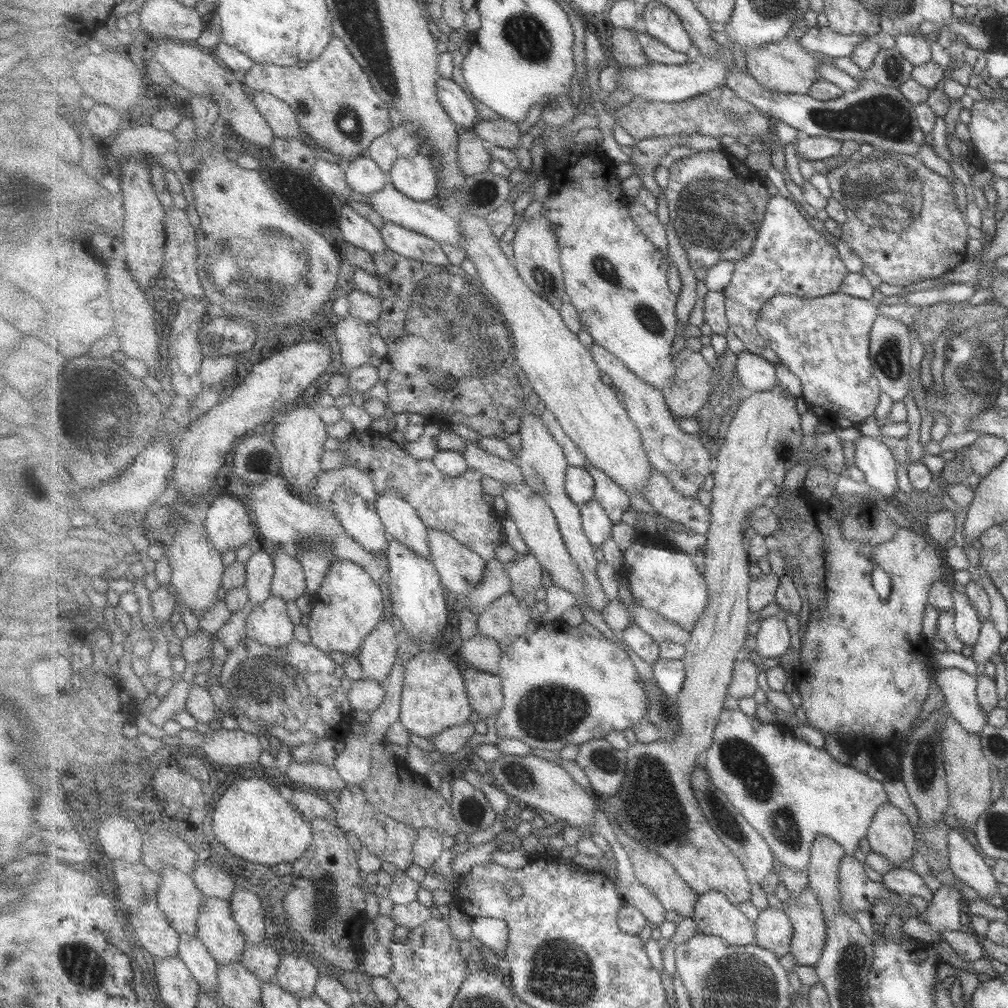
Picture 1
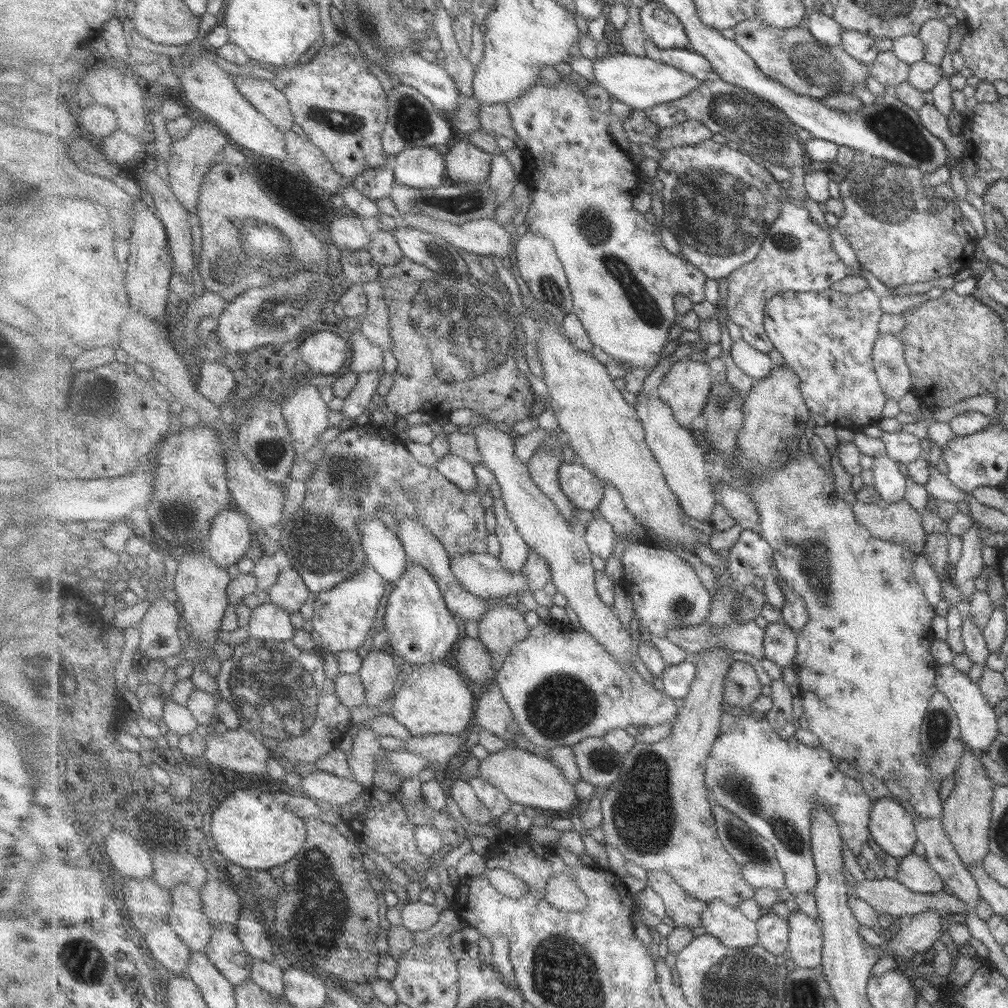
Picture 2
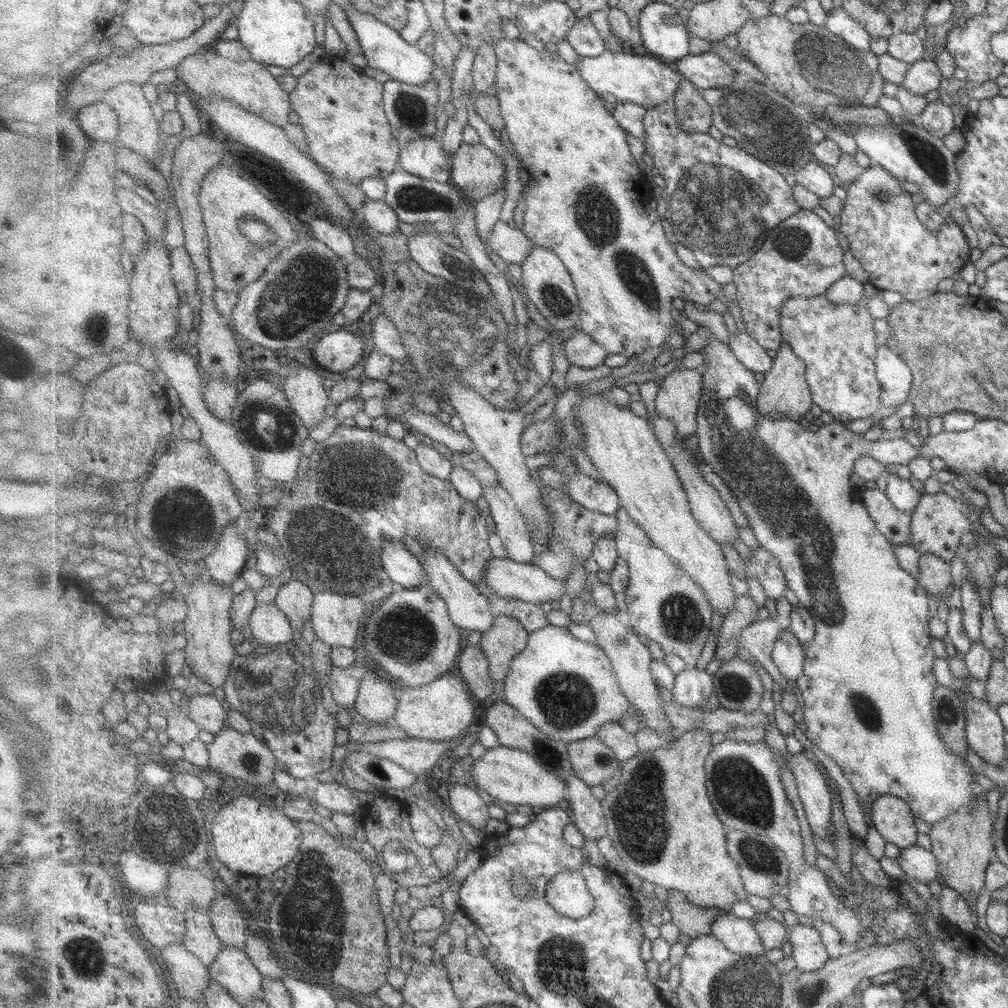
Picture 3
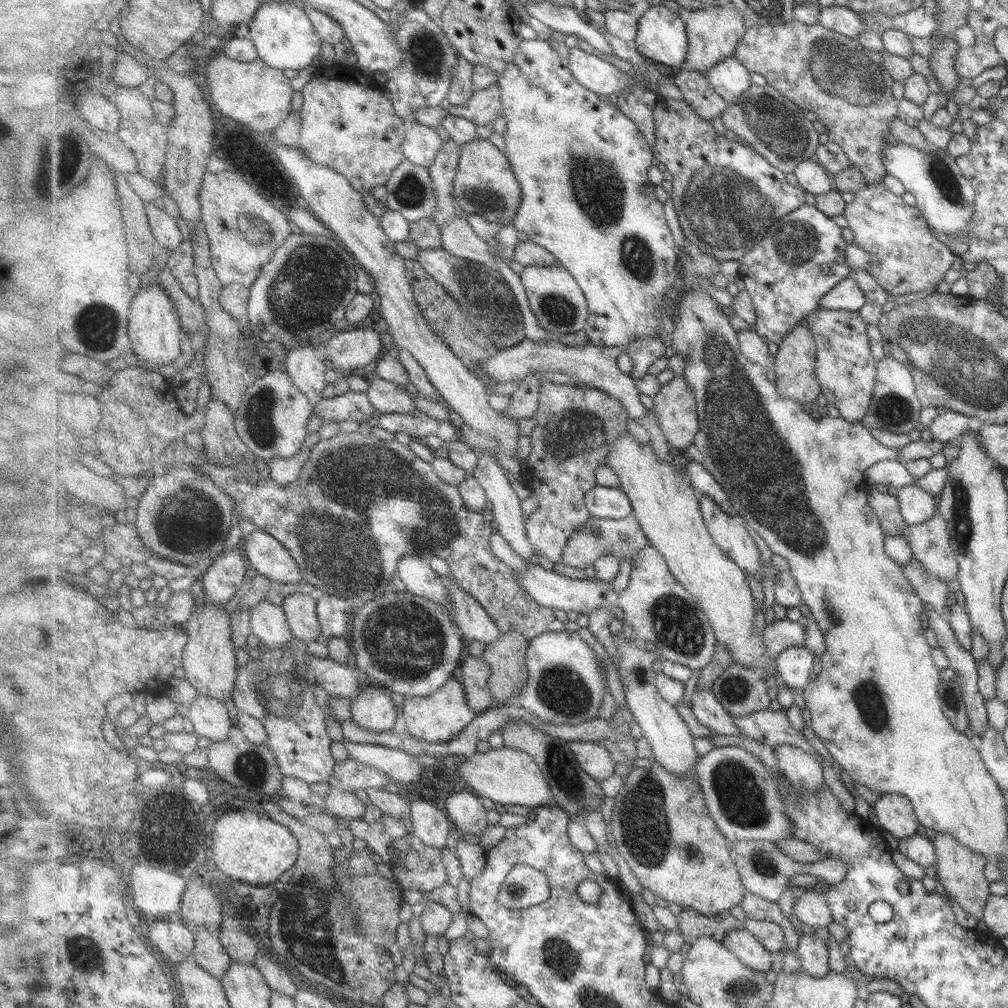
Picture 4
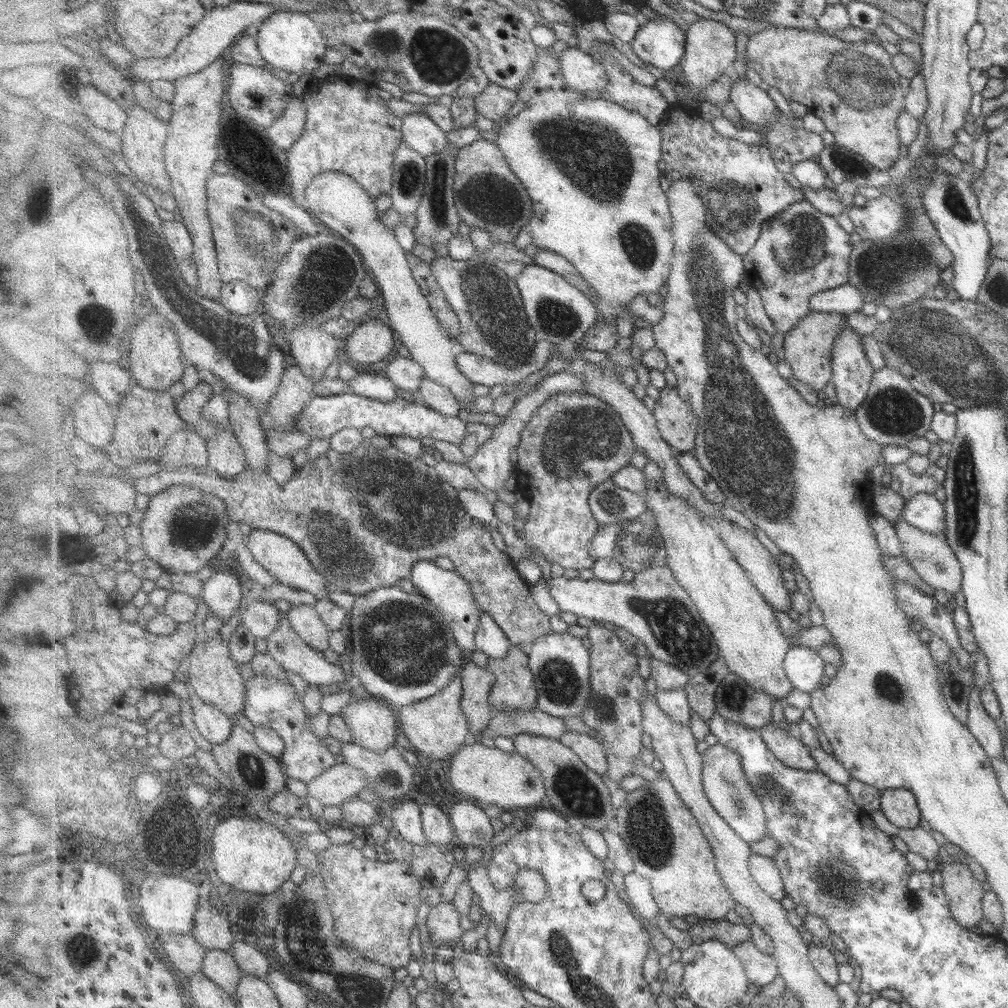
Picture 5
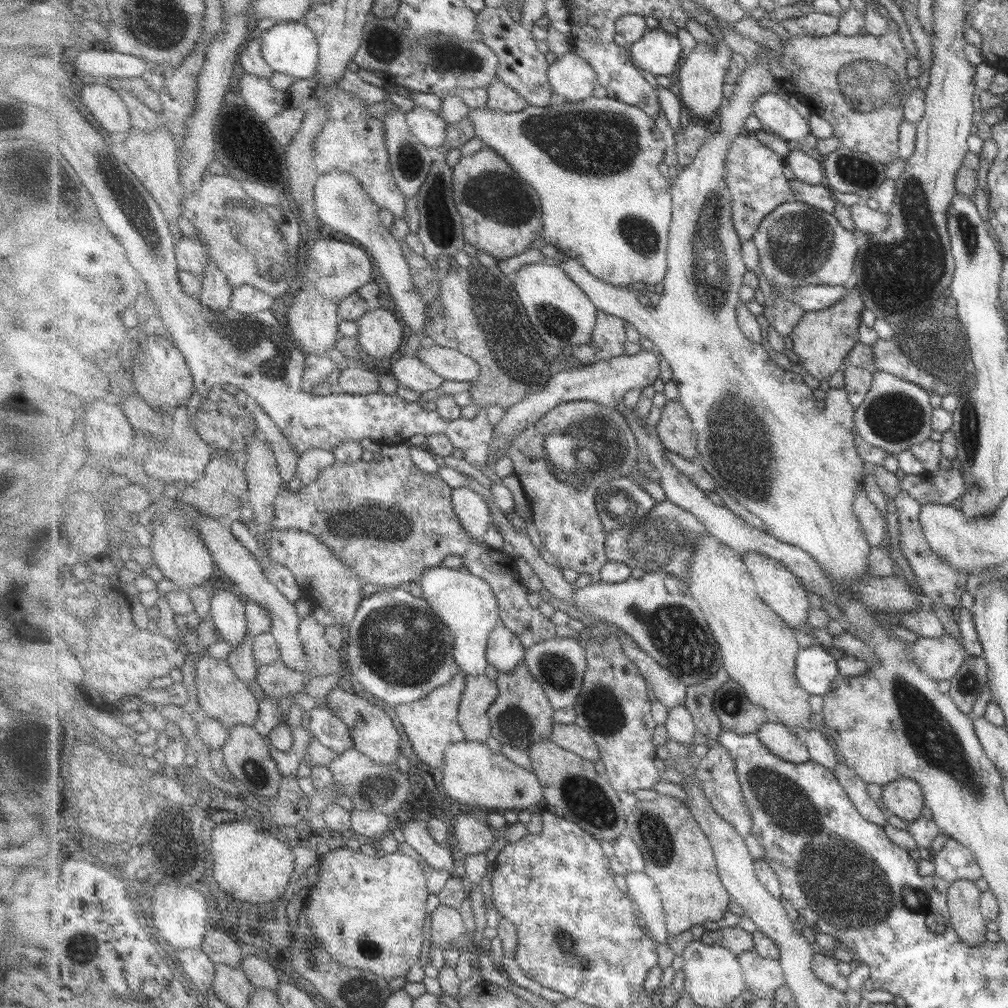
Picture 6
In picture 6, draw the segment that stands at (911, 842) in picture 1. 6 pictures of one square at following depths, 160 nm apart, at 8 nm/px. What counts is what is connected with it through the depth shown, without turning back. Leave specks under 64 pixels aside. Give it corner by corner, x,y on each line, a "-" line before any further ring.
902,778
883,788
881,804
887,812
911,824
921,818
926,800
916,780

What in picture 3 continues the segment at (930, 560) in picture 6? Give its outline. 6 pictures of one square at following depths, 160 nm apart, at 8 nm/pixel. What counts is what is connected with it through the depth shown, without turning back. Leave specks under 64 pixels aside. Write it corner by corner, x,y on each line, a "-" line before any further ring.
923,493
919,506
912,513
911,542
910,544
920,554
934,554
951,564
951,558
957,552
959,537
971,530
971,523
963,513
963,504
946,493
927,494

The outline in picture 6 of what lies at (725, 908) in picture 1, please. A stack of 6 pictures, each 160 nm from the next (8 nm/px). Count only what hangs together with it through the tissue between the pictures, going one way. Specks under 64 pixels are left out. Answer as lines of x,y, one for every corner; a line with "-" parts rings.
744,952
738,956
746,977
747,989
757,999
773,999
777,990
786,985
786,974
780,960

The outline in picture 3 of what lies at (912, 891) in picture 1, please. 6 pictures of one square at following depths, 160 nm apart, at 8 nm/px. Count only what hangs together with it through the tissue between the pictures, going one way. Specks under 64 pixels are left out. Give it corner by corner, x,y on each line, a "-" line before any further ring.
915,844
902,850
896,860
899,868
909,879
924,884
931,881
941,882
938,861
932,850
925,850

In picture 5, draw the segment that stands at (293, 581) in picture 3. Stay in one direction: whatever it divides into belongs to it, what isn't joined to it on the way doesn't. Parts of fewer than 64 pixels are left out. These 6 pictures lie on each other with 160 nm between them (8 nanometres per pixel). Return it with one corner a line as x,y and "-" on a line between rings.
295,605
287,612
293,628
307,644
321,652
330,648
330,628
322,621
317,609
309,605

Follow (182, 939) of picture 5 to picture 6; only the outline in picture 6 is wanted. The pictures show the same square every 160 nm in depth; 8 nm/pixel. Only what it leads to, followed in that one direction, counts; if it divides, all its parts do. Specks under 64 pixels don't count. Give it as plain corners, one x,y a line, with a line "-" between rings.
199,948
181,950
179,960
183,964
183,972
187,972
187,976
203,994
207,995
213,991
216,964
205,951

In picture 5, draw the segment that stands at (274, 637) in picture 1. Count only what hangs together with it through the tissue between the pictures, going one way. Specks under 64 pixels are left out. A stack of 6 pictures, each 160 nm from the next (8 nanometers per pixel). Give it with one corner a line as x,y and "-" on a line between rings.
251,600
242,612
241,626
250,629
257,638
266,639
279,626
280,611
271,603

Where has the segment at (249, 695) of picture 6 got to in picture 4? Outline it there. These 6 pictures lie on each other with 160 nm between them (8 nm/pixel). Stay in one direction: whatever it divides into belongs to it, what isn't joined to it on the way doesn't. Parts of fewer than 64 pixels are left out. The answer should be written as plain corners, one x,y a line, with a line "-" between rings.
204,603
202,607
194,609
189,622
181,625
188,632
189,637
182,666
185,679
198,690
199,694
224,703
233,700
236,680
238,680
237,658
235,658
237,652
235,652
230,616
231,614
227,615
223,606

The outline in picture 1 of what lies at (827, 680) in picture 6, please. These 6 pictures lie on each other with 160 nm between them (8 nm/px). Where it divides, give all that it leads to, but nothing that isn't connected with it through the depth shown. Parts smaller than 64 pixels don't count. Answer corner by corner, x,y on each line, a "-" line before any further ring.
780,610
775,616
760,620
760,627
755,634
755,651
763,660
781,658
791,646
791,634
785,622
786,611

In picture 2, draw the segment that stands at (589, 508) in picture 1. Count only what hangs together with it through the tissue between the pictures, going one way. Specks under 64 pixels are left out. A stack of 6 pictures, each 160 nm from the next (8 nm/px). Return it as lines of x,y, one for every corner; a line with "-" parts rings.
599,510
594,513
596,517
590,522
585,538
590,545
590,551
605,561
614,556
618,536
613,532
613,525
602,517

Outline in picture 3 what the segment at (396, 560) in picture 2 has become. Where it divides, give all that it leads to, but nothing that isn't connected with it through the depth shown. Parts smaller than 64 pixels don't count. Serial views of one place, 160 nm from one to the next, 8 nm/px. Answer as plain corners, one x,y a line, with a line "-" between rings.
384,538
382,563
391,583
397,582
404,588
421,588
429,583
424,564
407,550
404,543

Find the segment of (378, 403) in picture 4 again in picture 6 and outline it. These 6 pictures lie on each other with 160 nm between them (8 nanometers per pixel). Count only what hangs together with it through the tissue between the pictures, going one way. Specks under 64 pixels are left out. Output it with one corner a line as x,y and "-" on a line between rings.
350,364
340,372
338,390
346,394
371,394
381,391
378,374
366,370
365,366

